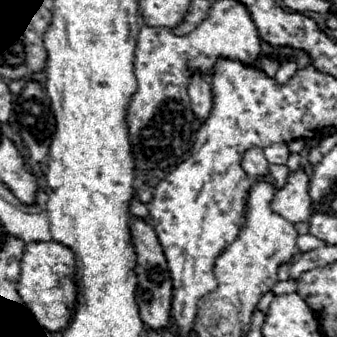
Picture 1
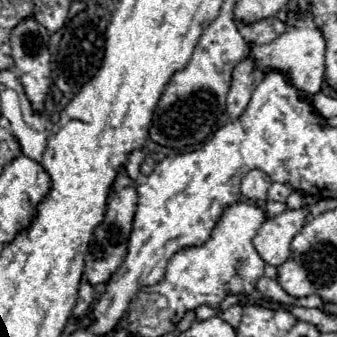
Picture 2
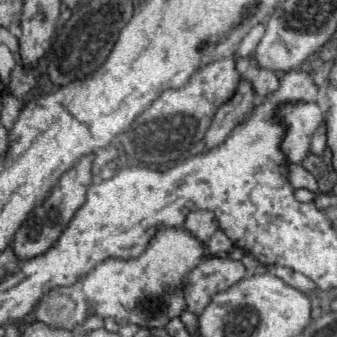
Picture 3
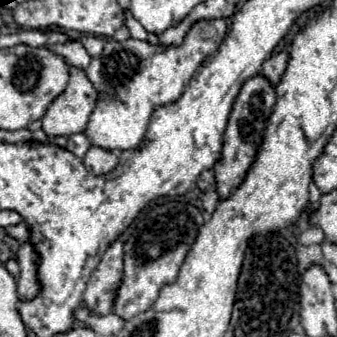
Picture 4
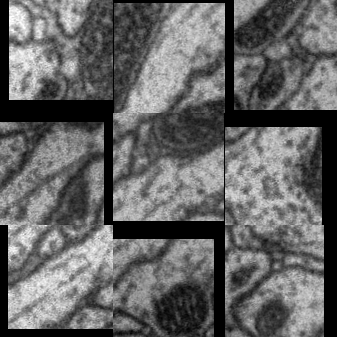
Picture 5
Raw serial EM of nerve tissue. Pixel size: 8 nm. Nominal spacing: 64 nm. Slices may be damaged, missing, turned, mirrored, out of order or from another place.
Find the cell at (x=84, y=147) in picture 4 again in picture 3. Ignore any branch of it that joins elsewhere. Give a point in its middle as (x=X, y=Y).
(x=219, y=244)

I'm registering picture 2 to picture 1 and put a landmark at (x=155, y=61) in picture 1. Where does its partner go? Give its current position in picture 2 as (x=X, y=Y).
(x=215, y=53)

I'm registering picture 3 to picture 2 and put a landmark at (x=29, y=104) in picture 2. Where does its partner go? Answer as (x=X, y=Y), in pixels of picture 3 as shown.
(x=18, y=72)

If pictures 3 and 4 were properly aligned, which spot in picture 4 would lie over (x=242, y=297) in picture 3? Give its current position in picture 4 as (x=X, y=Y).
(x=38, y=98)

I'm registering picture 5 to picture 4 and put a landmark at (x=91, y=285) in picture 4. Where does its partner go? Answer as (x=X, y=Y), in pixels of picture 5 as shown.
(x=287, y=95)

